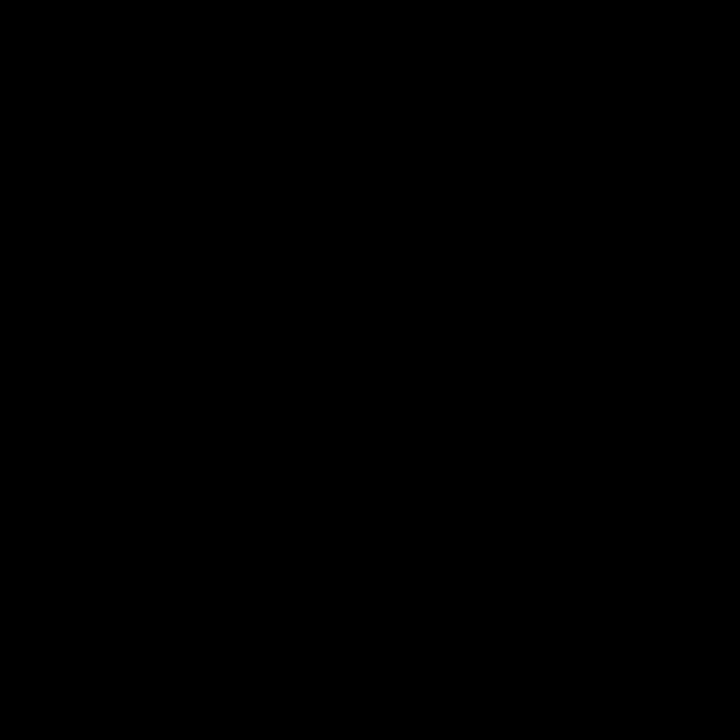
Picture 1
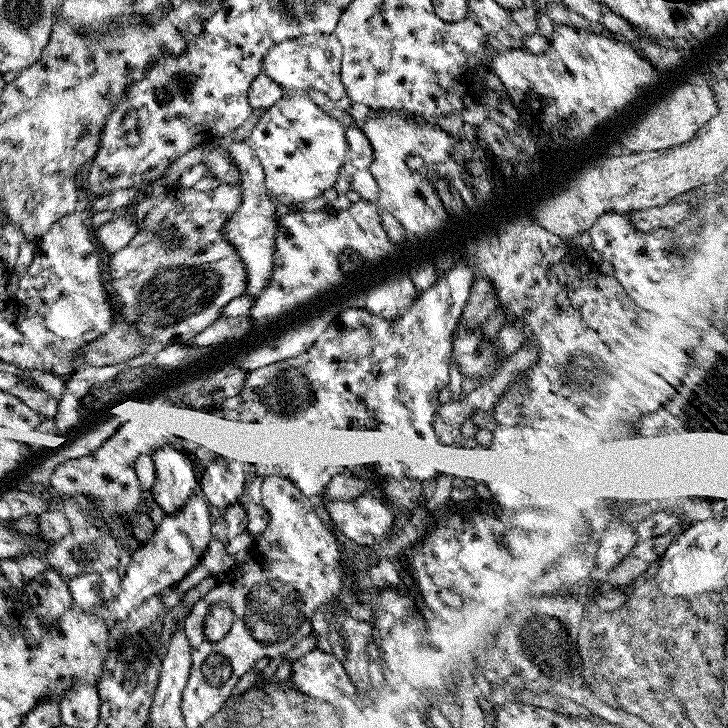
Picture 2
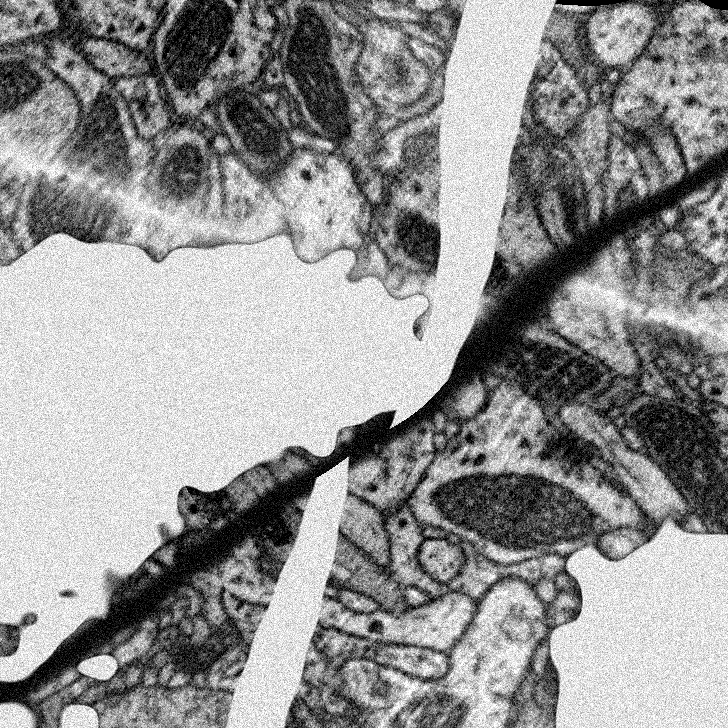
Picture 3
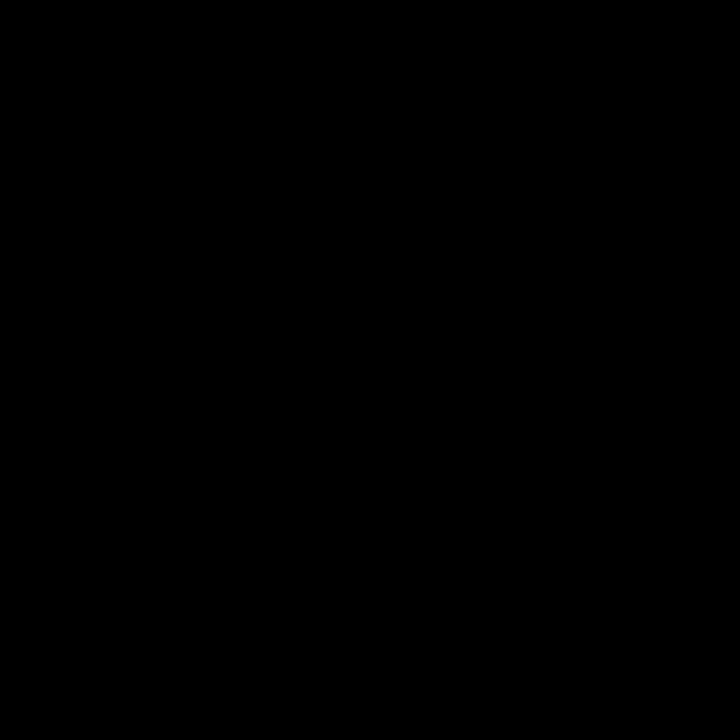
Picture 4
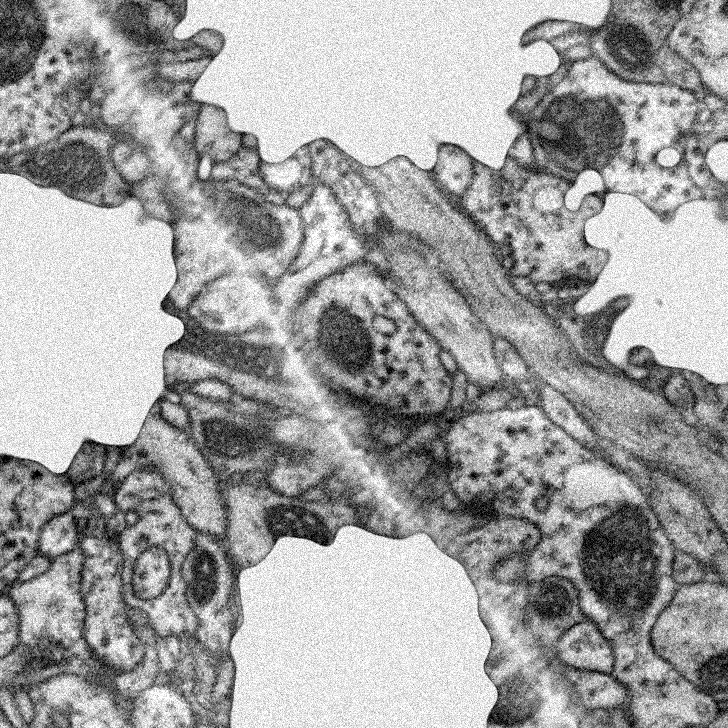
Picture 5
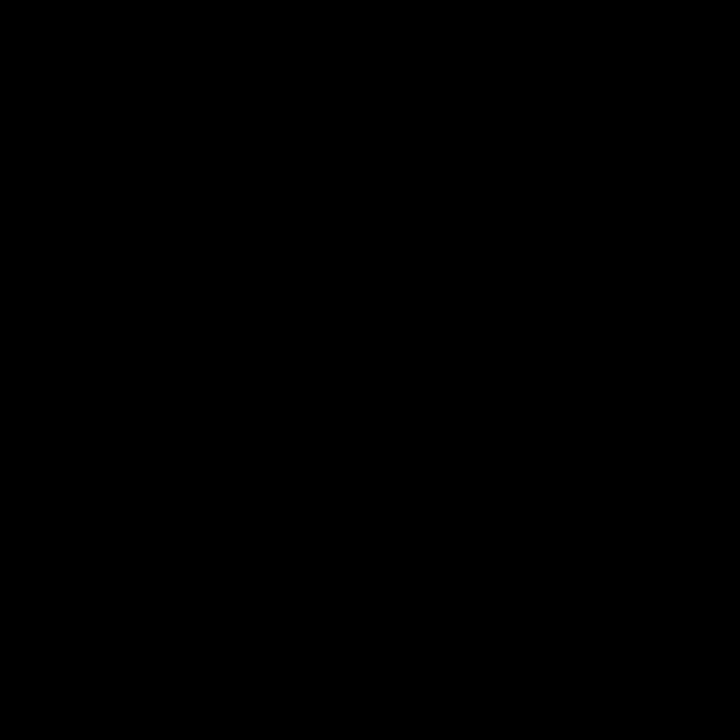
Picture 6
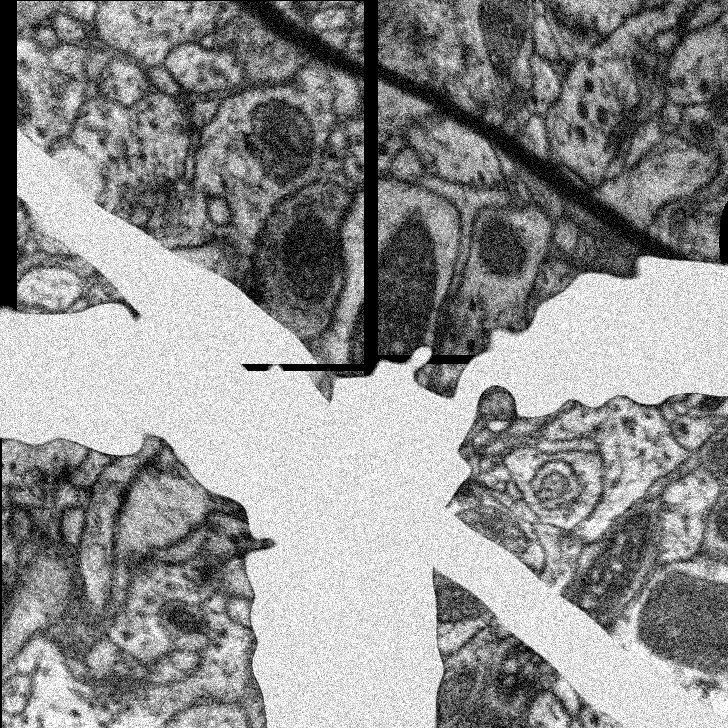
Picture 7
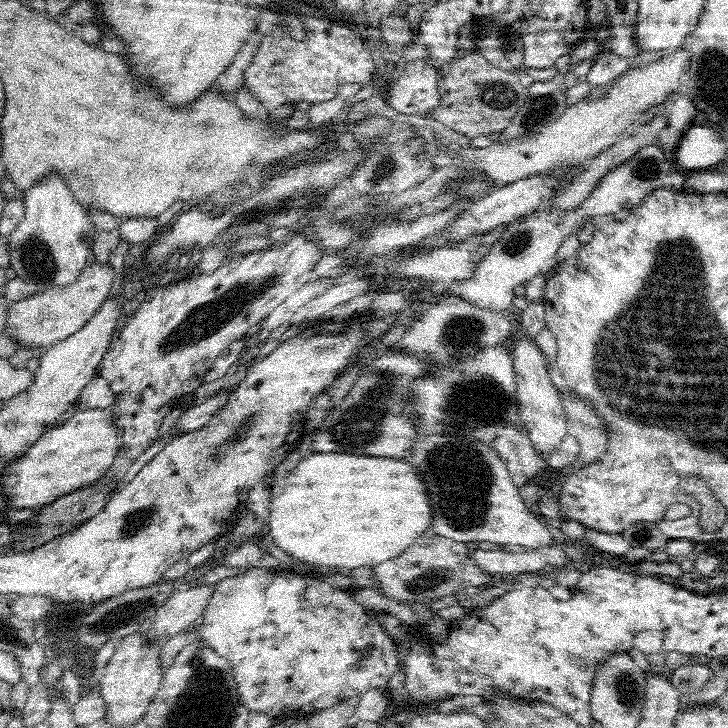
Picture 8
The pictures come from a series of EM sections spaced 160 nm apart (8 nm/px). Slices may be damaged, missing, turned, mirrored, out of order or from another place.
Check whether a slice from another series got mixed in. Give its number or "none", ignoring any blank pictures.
8

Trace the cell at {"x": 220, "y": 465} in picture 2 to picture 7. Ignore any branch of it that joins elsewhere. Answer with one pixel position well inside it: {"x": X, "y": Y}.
{"x": 454, "y": 145}

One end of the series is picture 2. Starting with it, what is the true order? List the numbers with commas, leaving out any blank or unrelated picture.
2, 7, 5, 3

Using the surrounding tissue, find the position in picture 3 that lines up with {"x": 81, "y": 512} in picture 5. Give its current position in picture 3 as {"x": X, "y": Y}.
{"x": 665, "y": 218}

